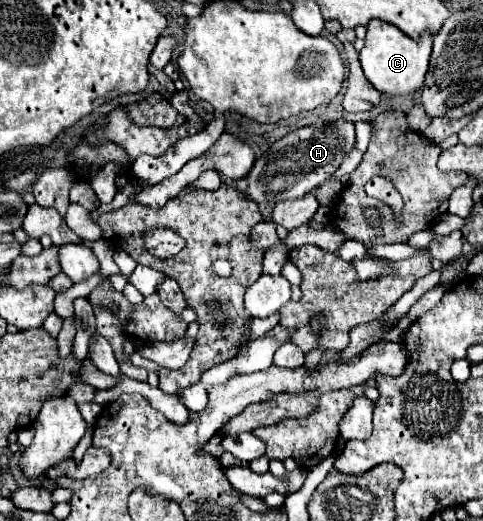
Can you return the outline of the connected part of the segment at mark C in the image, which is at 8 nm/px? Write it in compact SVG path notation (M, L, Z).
M372 19L368 23L366 33L366 45L360 51L360 63L364 69L366 79L384 95L396 97L396 95L408 95L412 91L422 89L424 77L428 71L428 59L432 53L432 35L430 31L422 31L418 39L410 39L404 31L398 27Z

